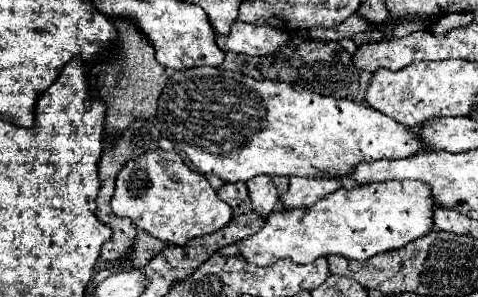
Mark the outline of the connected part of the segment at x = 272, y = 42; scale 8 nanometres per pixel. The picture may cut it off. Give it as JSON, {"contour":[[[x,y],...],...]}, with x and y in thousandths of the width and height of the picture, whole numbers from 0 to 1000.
{"contour":[[[500,67],[487,81],[479,121],[454,114],[454,155],[462,168],[525,189],[571,189],[571,175],[588,175],[600,135],[605,121],[579,94],[529,88]]]}

